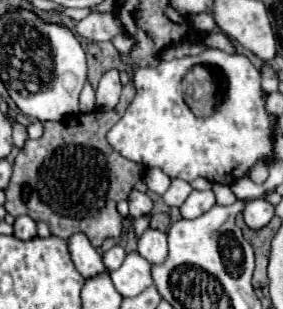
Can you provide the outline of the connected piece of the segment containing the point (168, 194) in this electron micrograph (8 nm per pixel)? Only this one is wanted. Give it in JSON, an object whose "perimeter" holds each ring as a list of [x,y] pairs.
{"perimeter":[[[173,179],[171,187],[165,191],[163,195],[163,201],[169,205],[169,207],[181,207],[185,203],[185,199],[189,197],[191,193],[191,185],[187,181],[181,181],[181,179]]]}

